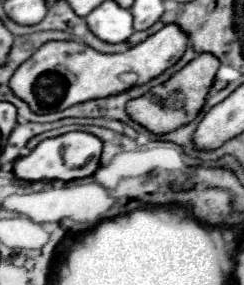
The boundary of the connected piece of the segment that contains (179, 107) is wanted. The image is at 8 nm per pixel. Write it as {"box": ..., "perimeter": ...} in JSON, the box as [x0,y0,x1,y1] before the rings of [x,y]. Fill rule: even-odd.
{"box":[127,52,219,134],"perimeter":[[[207,52],[199,54],[195,60],[191,60],[187,66],[183,66],[179,72],[175,72],[167,82],[153,86],[141,98],[129,100],[127,114],[135,122],[139,122],[147,130],[151,130],[153,134],[167,134],[171,130],[177,130],[179,126],[189,124],[197,116],[201,106],[205,104],[205,96],[215,80],[217,68],[219,68],[219,60],[213,54],[207,54]]]}

